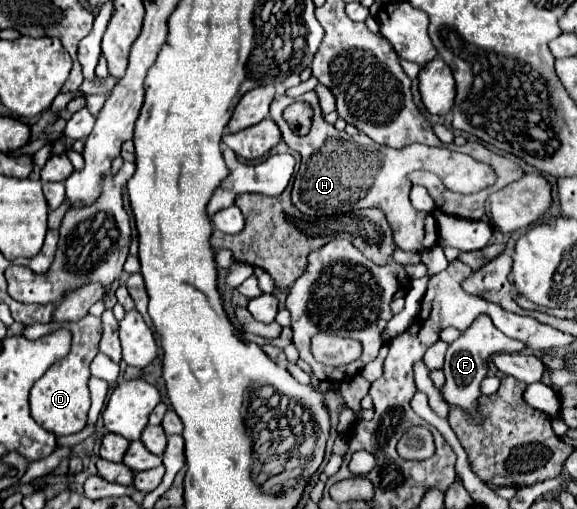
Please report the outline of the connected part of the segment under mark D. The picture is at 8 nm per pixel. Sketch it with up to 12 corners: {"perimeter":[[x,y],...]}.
{"perimeter":[[101,318],[31,324],[35,340],[65,326],[71,352],[31,388],[31,416],[55,436],[87,426],[89,364]]}

